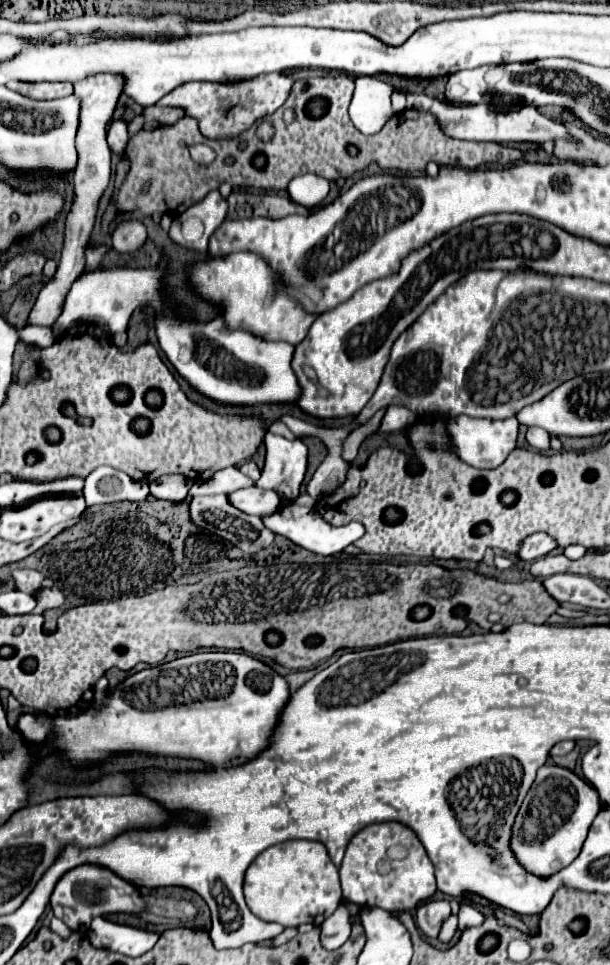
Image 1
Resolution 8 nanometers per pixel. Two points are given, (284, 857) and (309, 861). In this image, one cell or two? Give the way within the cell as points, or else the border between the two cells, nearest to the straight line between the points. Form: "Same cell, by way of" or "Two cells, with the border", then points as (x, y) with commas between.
Same cell, by way of (286, 861)

